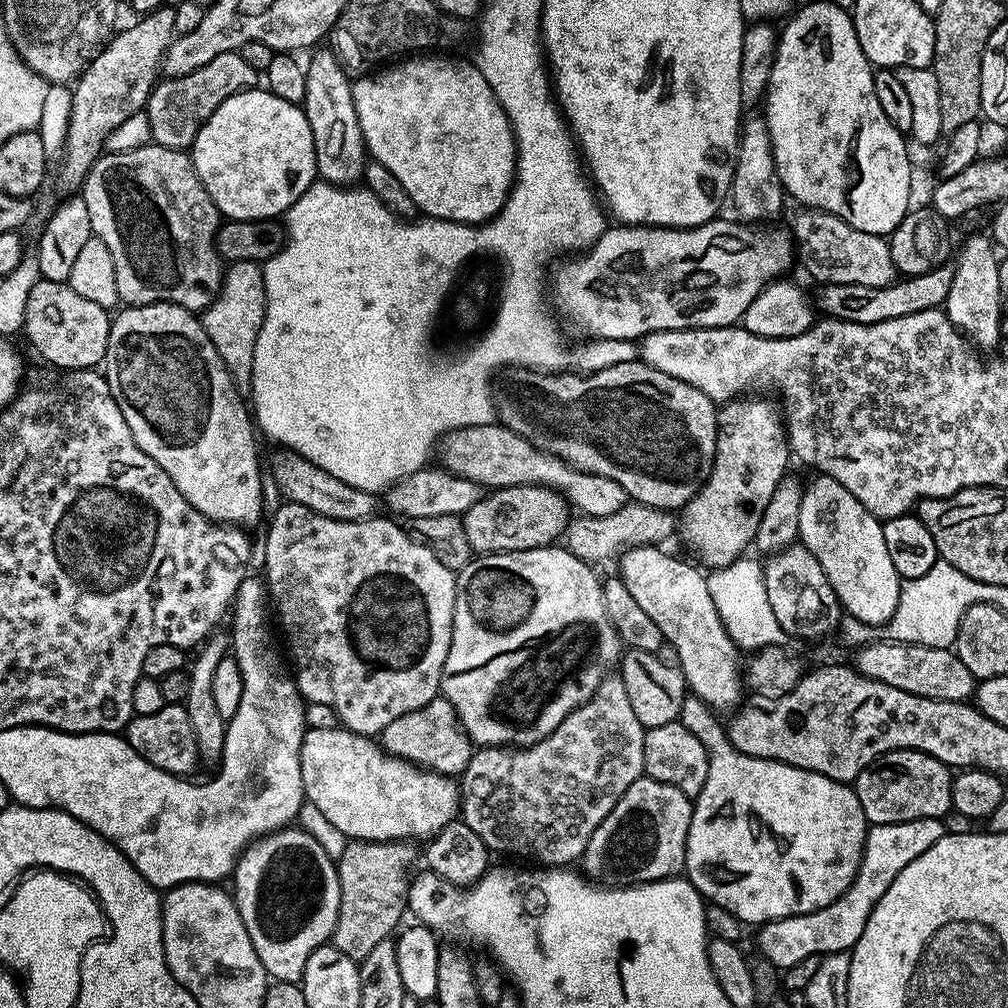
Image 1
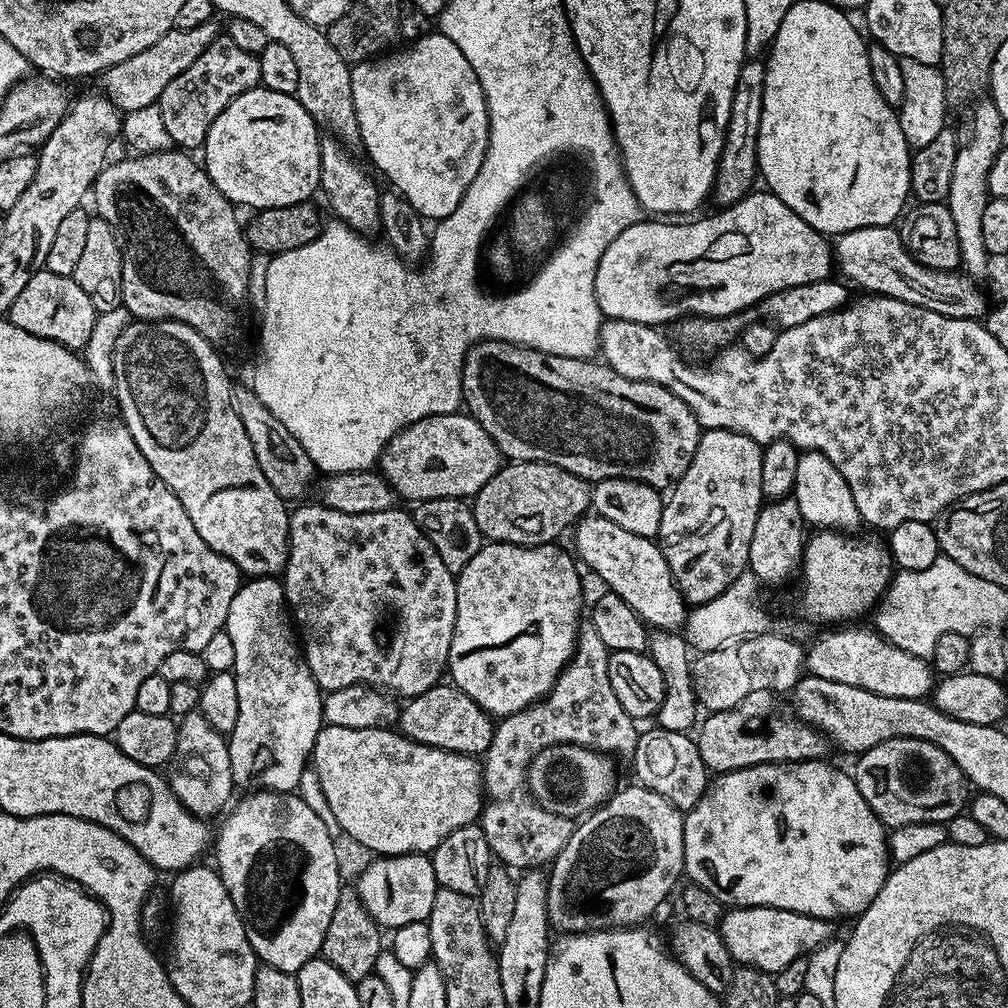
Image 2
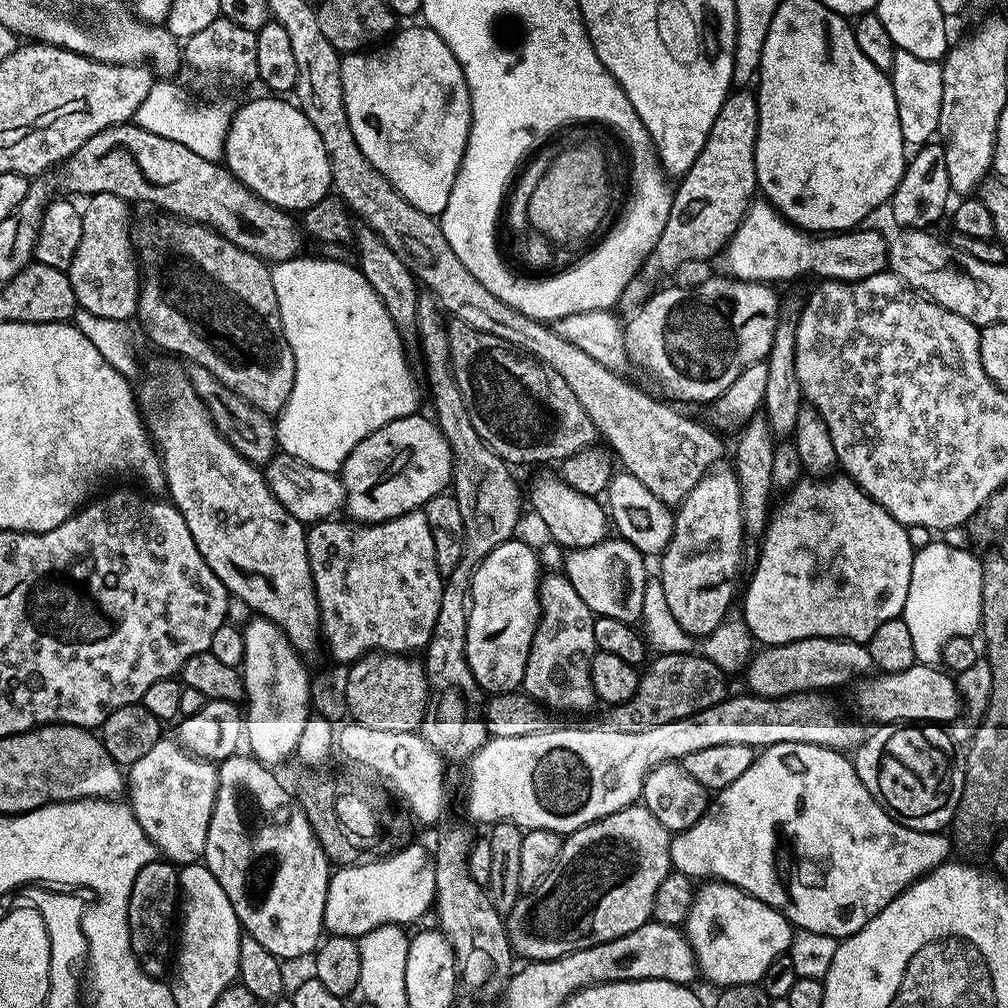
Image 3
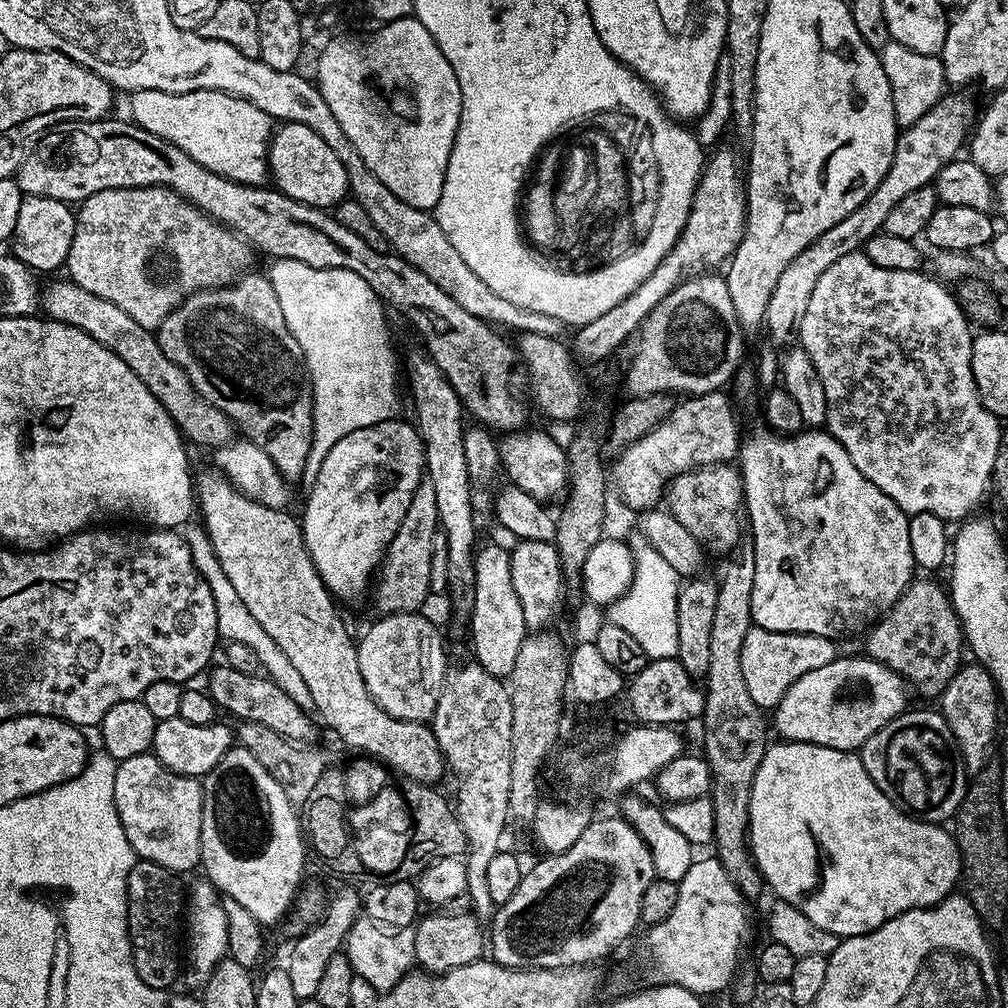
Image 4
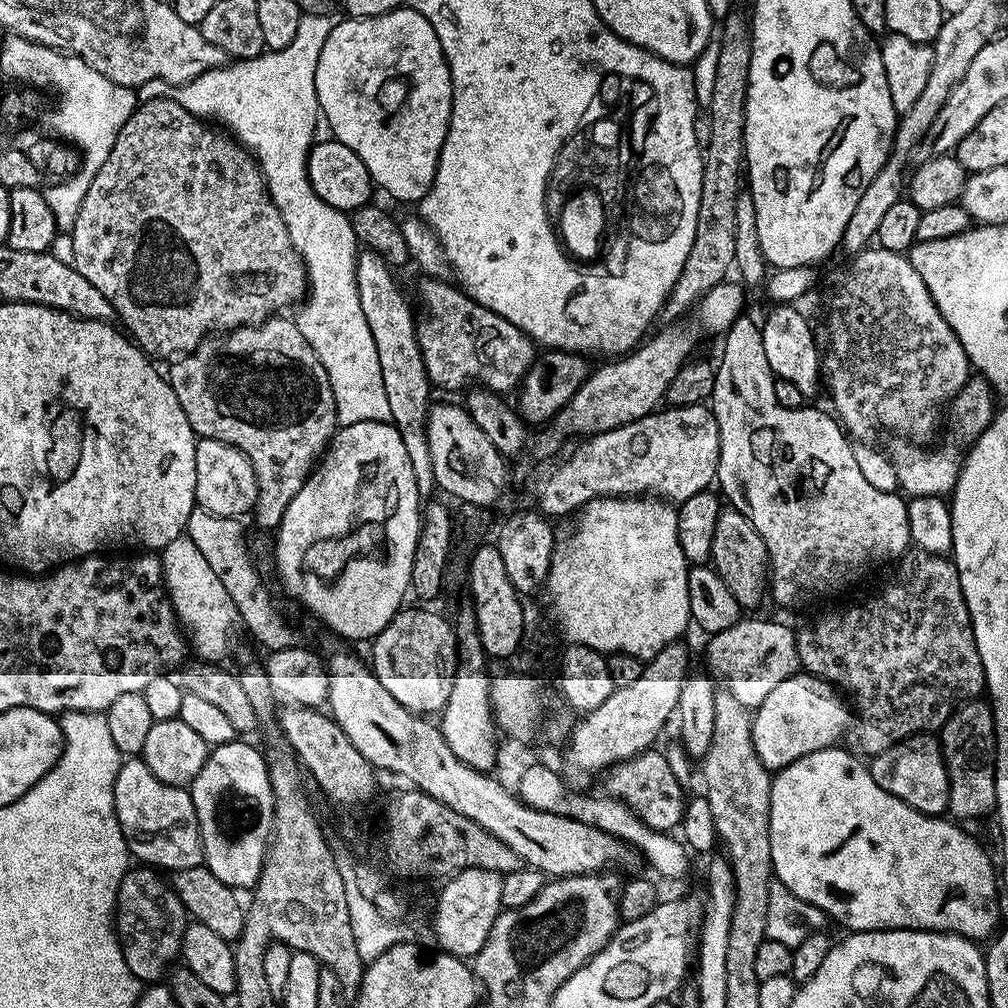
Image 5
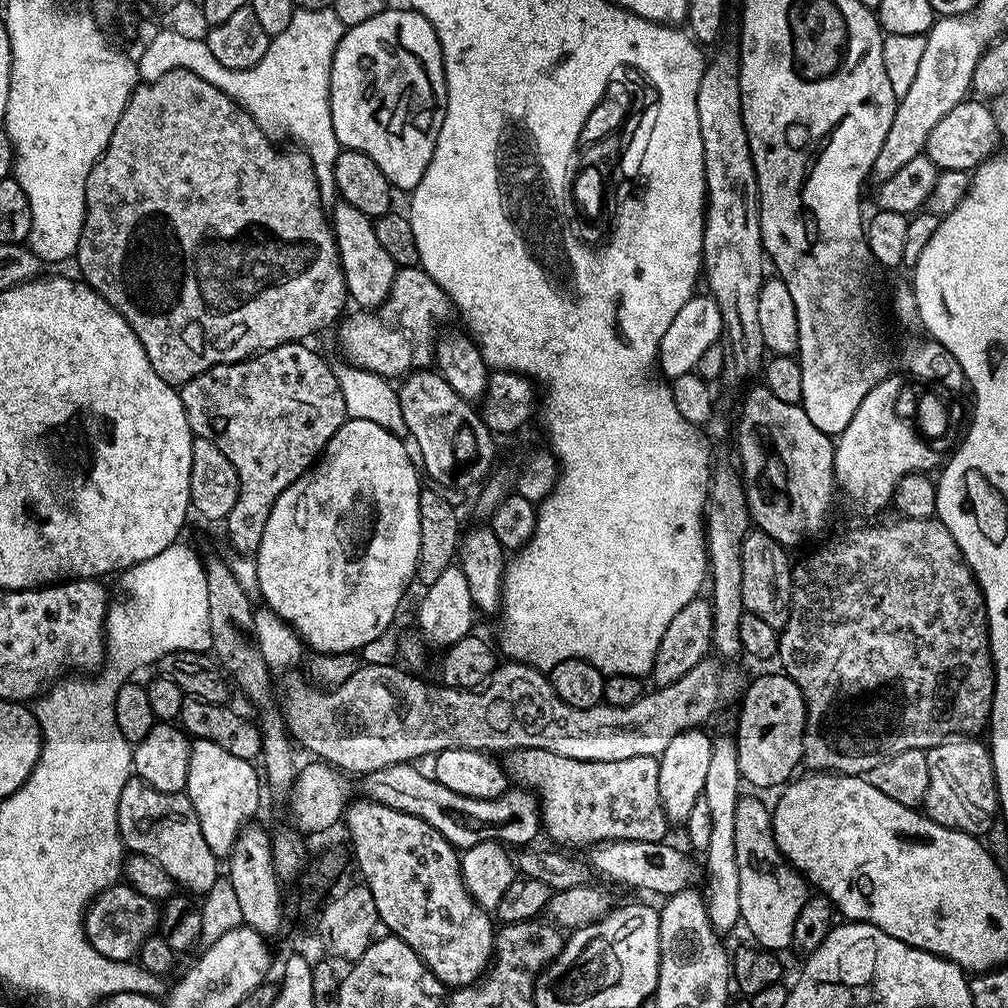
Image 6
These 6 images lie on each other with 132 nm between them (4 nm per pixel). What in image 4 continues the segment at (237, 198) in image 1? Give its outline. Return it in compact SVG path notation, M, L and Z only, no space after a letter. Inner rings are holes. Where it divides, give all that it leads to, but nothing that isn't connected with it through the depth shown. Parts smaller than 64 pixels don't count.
M281 123L273 131L267 162L271 183L298 202L328 210L349 195L346 170L342 162L338 162L338 154L334 154L310 126Z

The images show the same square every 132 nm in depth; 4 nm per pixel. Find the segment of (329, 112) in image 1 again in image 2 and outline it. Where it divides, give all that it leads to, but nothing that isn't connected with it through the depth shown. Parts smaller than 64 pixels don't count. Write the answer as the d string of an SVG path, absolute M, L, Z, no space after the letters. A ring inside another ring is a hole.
M328 134L321 139L320 142L320 187L319 191L324 192L324 196L328 199L328 204L332 207L331 215L335 219L341 220L346 226L350 226L356 232L361 234L375 233L380 226L380 215L378 214L378 202L380 201L381 189L376 188L374 181L368 177L369 169L359 164L352 157L353 153L345 148L335 136Z

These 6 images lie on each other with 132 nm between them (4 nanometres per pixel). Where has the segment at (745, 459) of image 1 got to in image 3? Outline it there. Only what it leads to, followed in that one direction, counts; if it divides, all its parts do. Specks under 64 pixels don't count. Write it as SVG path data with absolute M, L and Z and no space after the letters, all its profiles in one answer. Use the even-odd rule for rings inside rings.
M717 466L708 471L694 486L694 490L690 490L686 498L680 501L674 512L672 537L658 560L658 579L666 594L666 606L670 606L670 614L674 614L678 626L693 638L710 636L725 623L724 615L732 604L732 595L736 592L736 575L742 563L742 549L746 539L742 494L735 471L731 467L724 467Z

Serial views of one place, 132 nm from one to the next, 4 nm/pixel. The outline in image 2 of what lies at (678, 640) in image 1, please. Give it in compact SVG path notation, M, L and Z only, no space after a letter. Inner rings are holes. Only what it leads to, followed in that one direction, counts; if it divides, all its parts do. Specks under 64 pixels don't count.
M588 514L575 525L576 548L574 552L583 567L596 572L607 591L618 594L648 626L656 630L680 630L686 623L686 601L680 595L664 557L664 549L655 539L630 534L618 522L610 522L595 514Z

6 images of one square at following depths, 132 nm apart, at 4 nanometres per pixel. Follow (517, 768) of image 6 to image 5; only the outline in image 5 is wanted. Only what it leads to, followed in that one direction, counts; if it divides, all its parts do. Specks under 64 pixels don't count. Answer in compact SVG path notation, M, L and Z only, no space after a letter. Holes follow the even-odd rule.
M663 751L639 752L628 760L621 760L620 763L613 764L607 769L602 779L604 779L604 788L608 791L605 793L611 799L620 800L625 804L648 828L667 833L679 829L680 820L684 817L686 792L678 784L678 779L674 778Z

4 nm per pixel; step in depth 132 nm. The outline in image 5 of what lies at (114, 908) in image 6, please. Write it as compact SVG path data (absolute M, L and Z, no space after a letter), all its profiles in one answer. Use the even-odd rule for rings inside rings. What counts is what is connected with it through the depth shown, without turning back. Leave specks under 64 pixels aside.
M136 867L129 870L120 883L114 927L124 950L125 968L137 981L156 982L177 963L182 934L188 929L190 917L178 894L174 894L171 883L165 877L163 880L155 867Z

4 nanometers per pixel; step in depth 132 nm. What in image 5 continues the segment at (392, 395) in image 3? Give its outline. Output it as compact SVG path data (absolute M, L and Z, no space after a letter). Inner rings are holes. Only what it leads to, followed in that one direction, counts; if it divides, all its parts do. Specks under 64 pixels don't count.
M335 210L308 212L303 216L296 212L290 216L292 244L304 259L304 271L308 273L309 289L306 299L299 305L300 316L295 317L302 338L318 354L326 374L330 378L330 390L334 390L336 403L336 423L343 426L367 420L390 421L390 401L386 399L386 390L382 386L382 369L378 366L378 350L374 347L374 338L362 318L362 302L356 297L356 277L354 275L354 237L352 222L345 213Z

